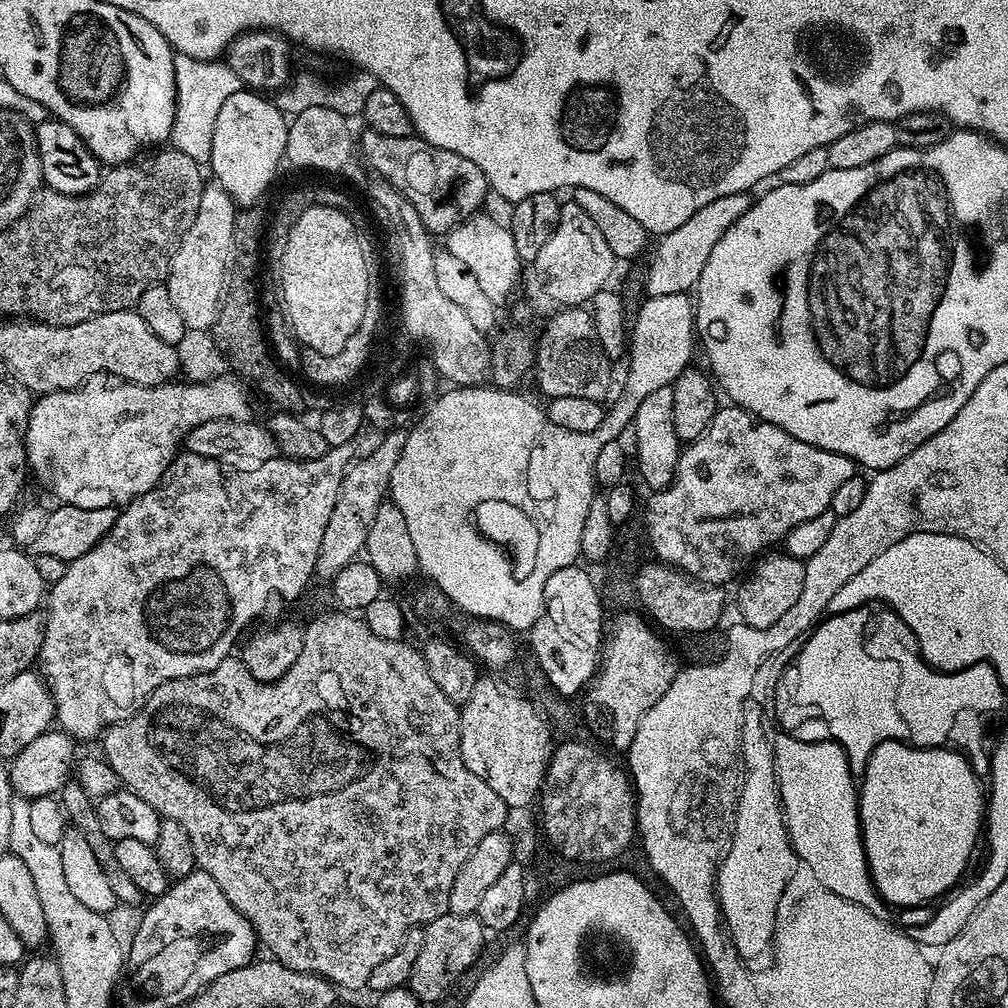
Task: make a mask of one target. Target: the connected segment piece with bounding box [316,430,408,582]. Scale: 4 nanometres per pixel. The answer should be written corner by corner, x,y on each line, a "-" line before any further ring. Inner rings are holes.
389,431
374,451
354,461
342,478
338,502
334,502
330,522
326,522
326,534
322,534
322,546
318,550
316,576
324,579
324,582
331,581
332,577
364,552
366,534
370,534
370,522
374,522
381,504
385,503
388,479
394,474
394,466
398,466
402,446
408,437
407,431
396,431

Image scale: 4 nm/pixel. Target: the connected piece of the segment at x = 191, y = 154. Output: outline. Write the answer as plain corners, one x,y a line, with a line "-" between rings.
176,56
176,113
170,144
175,151
186,154
186,158
194,158
201,166
207,165
211,158
211,142
214,140
214,126
221,107
230,94
241,90
238,74
230,70
223,59
199,60
189,56

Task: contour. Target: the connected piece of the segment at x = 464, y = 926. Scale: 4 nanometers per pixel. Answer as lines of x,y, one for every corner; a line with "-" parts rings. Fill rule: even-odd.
448,912
444,916
434,918
423,925
424,937
422,950
418,950
418,958
414,958
412,973
407,987
414,993
421,1005
436,1004
448,992
448,987
459,976
464,976
472,968
472,963
480,956
484,948
486,929
475,914
463,916

